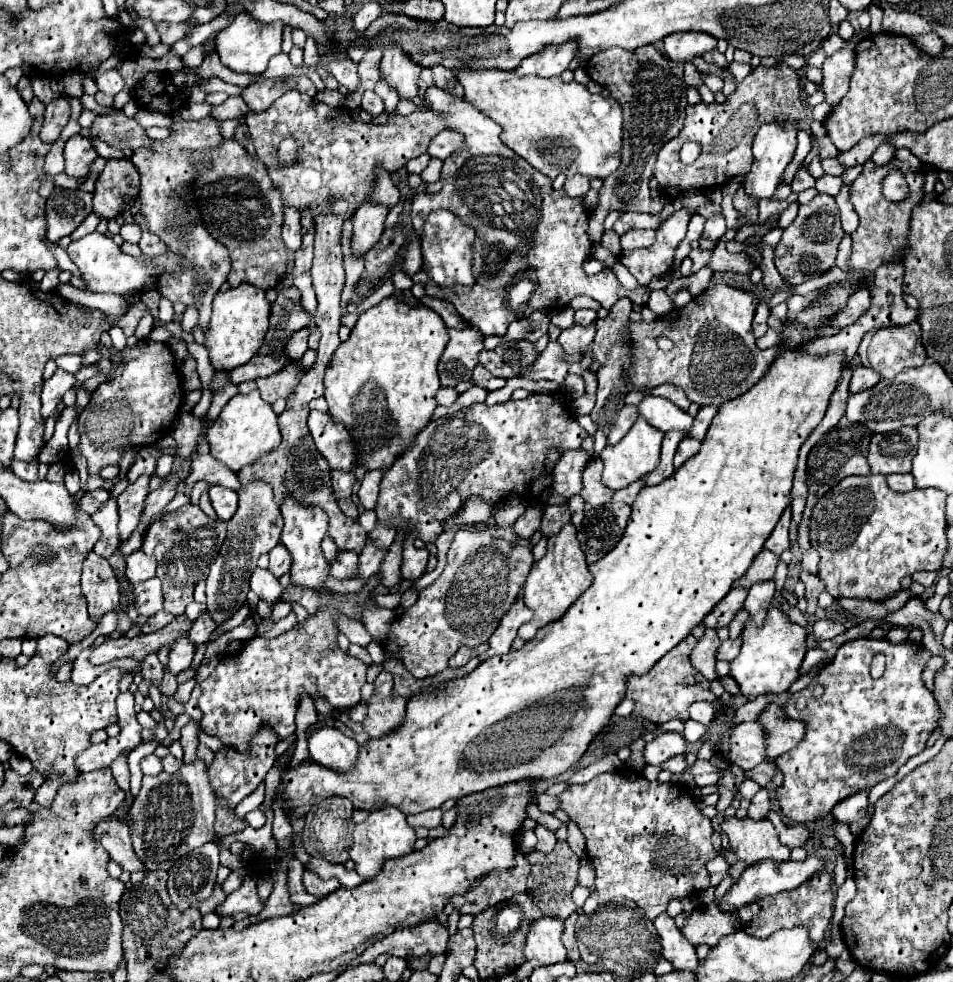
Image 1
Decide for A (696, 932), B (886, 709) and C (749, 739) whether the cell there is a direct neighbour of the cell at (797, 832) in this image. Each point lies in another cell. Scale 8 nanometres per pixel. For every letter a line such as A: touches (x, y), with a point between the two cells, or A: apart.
A: apart
B: touches (783, 815)
C: apart

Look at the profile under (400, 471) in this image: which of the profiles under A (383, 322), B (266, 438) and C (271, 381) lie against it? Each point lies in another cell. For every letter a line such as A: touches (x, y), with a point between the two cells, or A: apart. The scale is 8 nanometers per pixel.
A: touches (409, 447)
B: apart
C: apart

